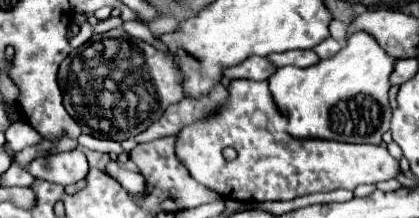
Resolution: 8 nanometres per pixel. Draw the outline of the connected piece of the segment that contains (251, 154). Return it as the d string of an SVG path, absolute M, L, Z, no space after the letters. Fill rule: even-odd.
M236 79L228 87L226 103L212 115L192 125L186 125L176 135L176 157L190 171L190 175L216 191L222 199L230 201L288 201L302 195L318 193L318 191L334 191L334 189L350 189L354 191L362 183L378 183L394 179L400 173L398 161L388 153L382 145L352 145L324 139L296 139L284 129L286 117L280 113L274 97L268 89L268 81L252 81L252 79ZM224 147L234 147L238 157L234 161L226 161L222 157Z

